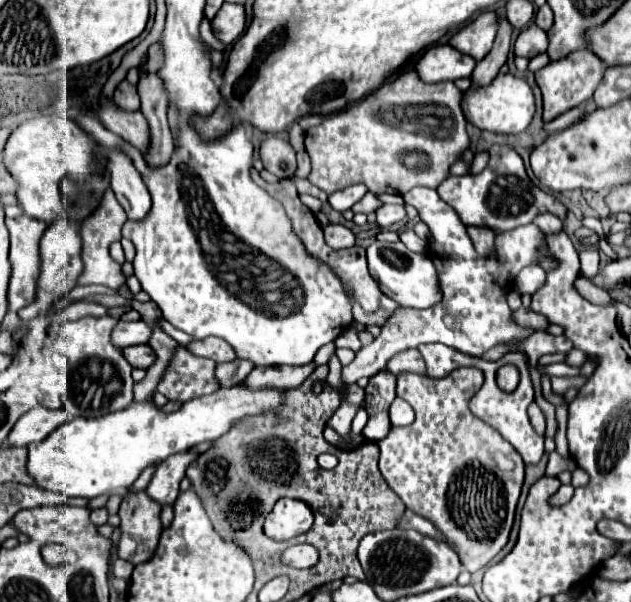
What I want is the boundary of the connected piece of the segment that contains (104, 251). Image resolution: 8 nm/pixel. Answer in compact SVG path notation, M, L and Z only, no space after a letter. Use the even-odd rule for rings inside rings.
M111 189L105 191L105 197L101 201L101 205L81 223L81 261L83 261L83 273L77 277L77 285L112 285L112 289L118 290L125 285L125 273L121 269L121 265L117 261L113 261L113 257L109 255L109 245L113 241L121 239L121 227L127 221L125 211L121 209L121 205L115 199L115 193Z

